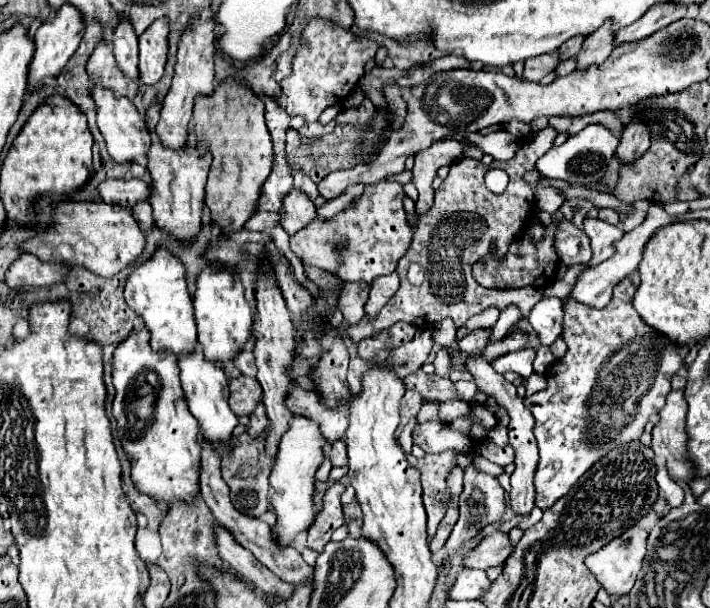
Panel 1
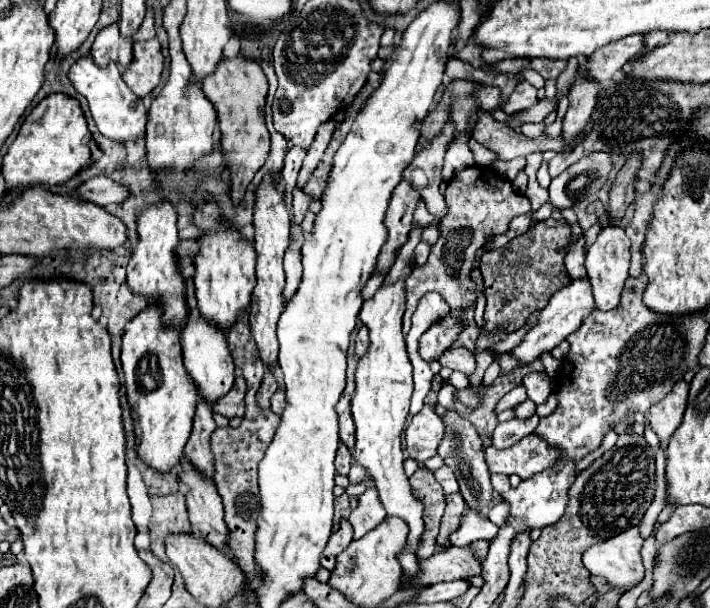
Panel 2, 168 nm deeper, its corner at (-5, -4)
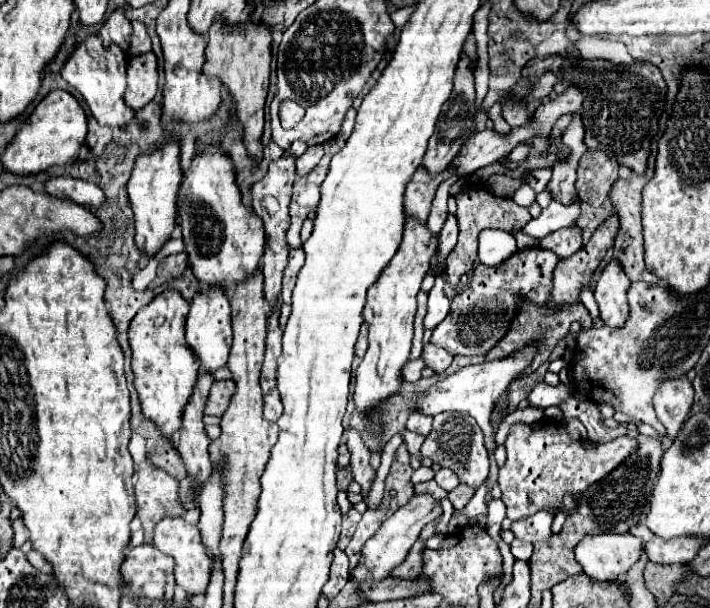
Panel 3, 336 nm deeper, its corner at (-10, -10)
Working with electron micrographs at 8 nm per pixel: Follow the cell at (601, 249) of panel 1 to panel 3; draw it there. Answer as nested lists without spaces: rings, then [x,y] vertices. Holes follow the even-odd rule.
[[[610,258],[610,262],[602,268],[600,278],[596,282],[596,302],[600,308],[600,318],[606,326],[620,328],[628,316],[628,300],[626,292],[630,288],[630,278],[626,276],[618,258]]]

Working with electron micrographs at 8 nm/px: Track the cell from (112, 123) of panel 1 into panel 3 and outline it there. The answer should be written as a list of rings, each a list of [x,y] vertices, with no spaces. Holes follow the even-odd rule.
[[[90,36],[76,46],[76,50],[62,68],[62,78],[84,96],[100,126],[122,128],[134,120],[134,110],[130,110],[130,106],[126,106],[122,98],[122,92],[126,90],[126,64],[128,58],[118,46],[106,50],[98,36]]]

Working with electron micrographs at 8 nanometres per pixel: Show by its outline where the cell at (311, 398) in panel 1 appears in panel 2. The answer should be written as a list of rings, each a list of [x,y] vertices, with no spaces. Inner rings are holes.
[[[279,380],[277,392],[271,396],[271,410],[275,414],[281,414],[281,408],[285,408],[285,388],[281,388],[281,380]]]

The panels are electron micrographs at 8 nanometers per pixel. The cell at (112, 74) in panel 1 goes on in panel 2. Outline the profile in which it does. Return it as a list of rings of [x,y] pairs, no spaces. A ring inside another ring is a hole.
[[[109,24],[97,34],[91,54],[93,54],[93,60],[97,66],[107,66],[109,62],[115,62],[117,68],[121,72],[125,72],[125,68],[129,66],[129,60],[133,58],[131,46],[133,46],[133,42],[119,34],[119,26]]]

